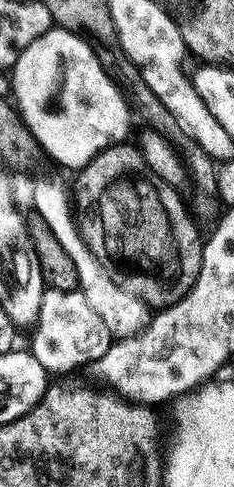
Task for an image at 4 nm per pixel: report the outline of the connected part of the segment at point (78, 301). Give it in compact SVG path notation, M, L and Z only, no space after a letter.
M81 290L50 291L41 301L41 310L33 333L33 356L39 362L39 366L51 374L73 372L76 368L88 369L96 360L103 358L115 343L113 333L101 317L100 307Z

